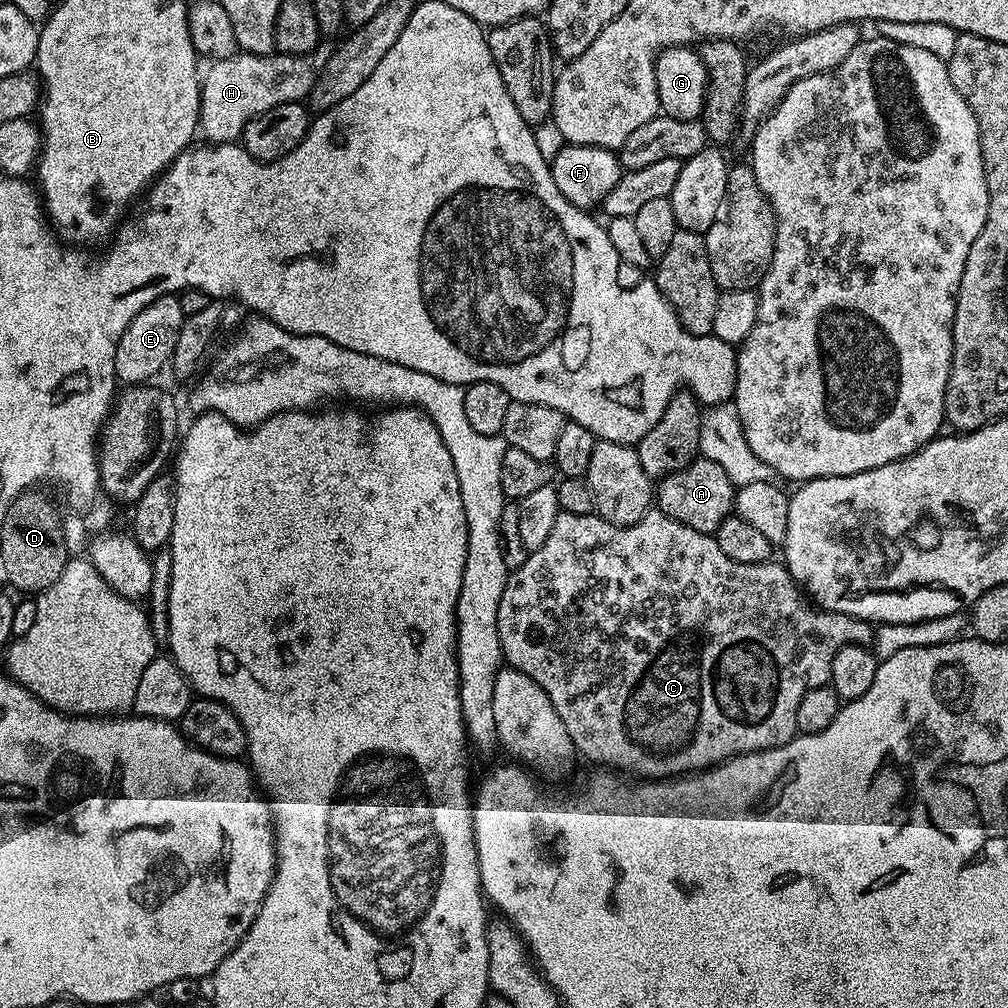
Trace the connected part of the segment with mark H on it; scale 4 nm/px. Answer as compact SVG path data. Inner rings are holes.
M240 52L228 60L215 61L209 67L212 69L206 74L203 73L198 132L207 143L230 144L239 141L244 135L246 122L293 99L292 92L288 89L288 80L284 77L288 72L289 61L284 58L276 59ZM272 72L276 76L272 76Z

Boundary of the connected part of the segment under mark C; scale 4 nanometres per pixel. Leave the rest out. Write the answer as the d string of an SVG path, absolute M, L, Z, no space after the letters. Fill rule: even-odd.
M649 510L641 520L630 526L614 526L595 514L587 516L560 512L558 518L554 518L554 527L550 529L546 542L542 542L538 550L529 552L522 566L511 569L506 590L502 590L502 602L498 602L498 638L502 642L507 667L517 668L526 674L526 678L534 678L534 682L546 690L546 698L554 702L554 710L558 710L558 718L562 718L566 734L570 734L573 749L579 755L581 752L586 759L593 760L596 766L649 780L695 774L715 768L735 756L777 748L790 742L797 735L798 702L802 702L803 696L810 690L829 683L834 654L838 654L842 646L871 645L873 635L874 628L869 621L859 620L850 614L826 612L809 603L783 563L734 562L722 554L715 535L690 530L690 526L659 510Z

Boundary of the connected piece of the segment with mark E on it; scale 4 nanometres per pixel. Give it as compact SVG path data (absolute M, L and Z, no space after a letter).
M179 295L163 296L146 310L142 310L126 326L122 338L118 342L118 350L114 350L114 370L116 379L121 385L146 384L155 381L160 371L169 367L174 354L174 342L178 342L178 330L182 330L182 306Z

